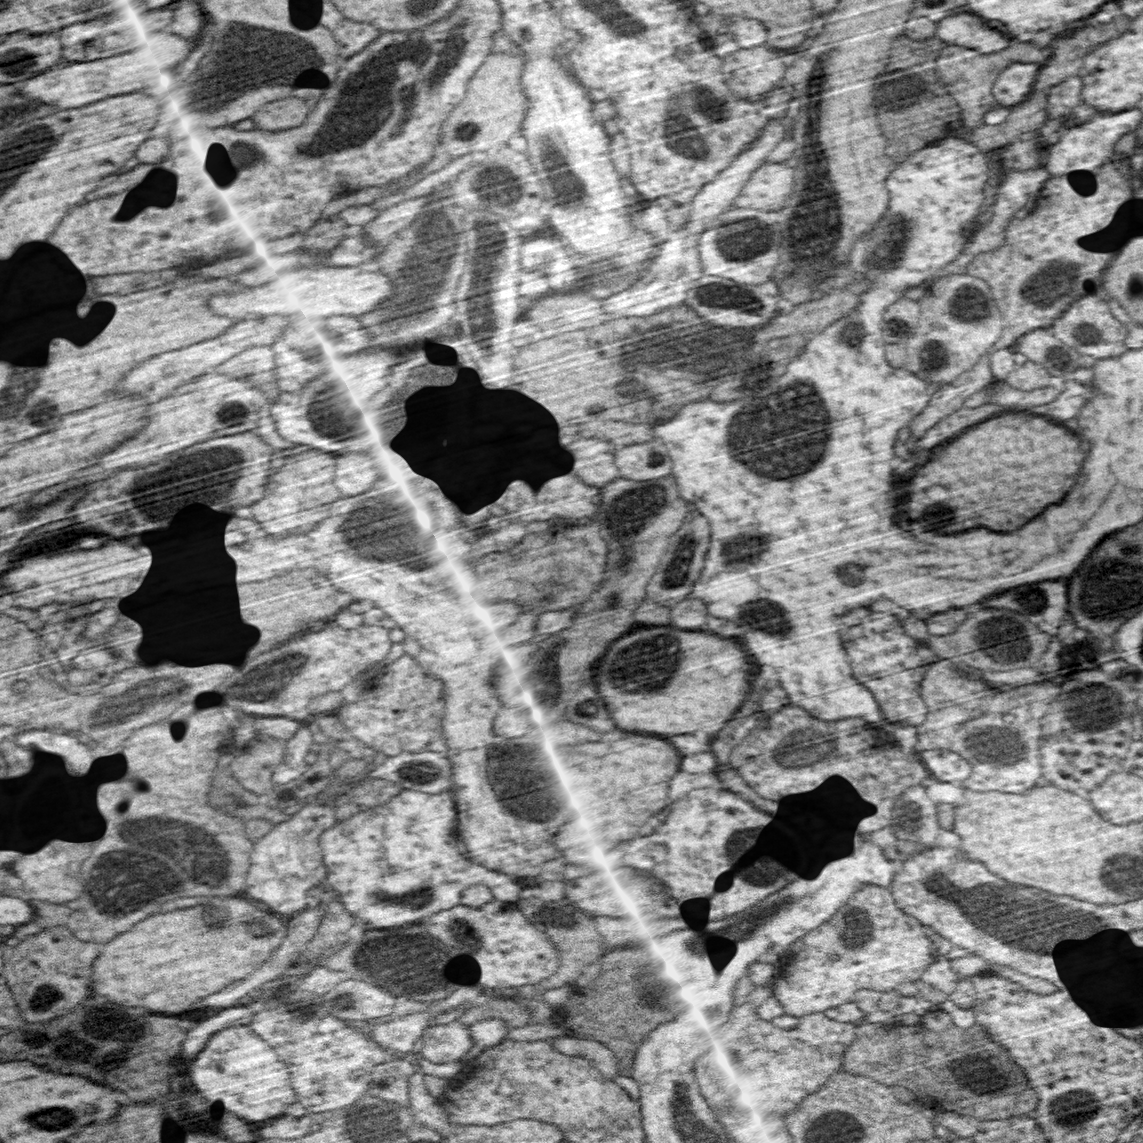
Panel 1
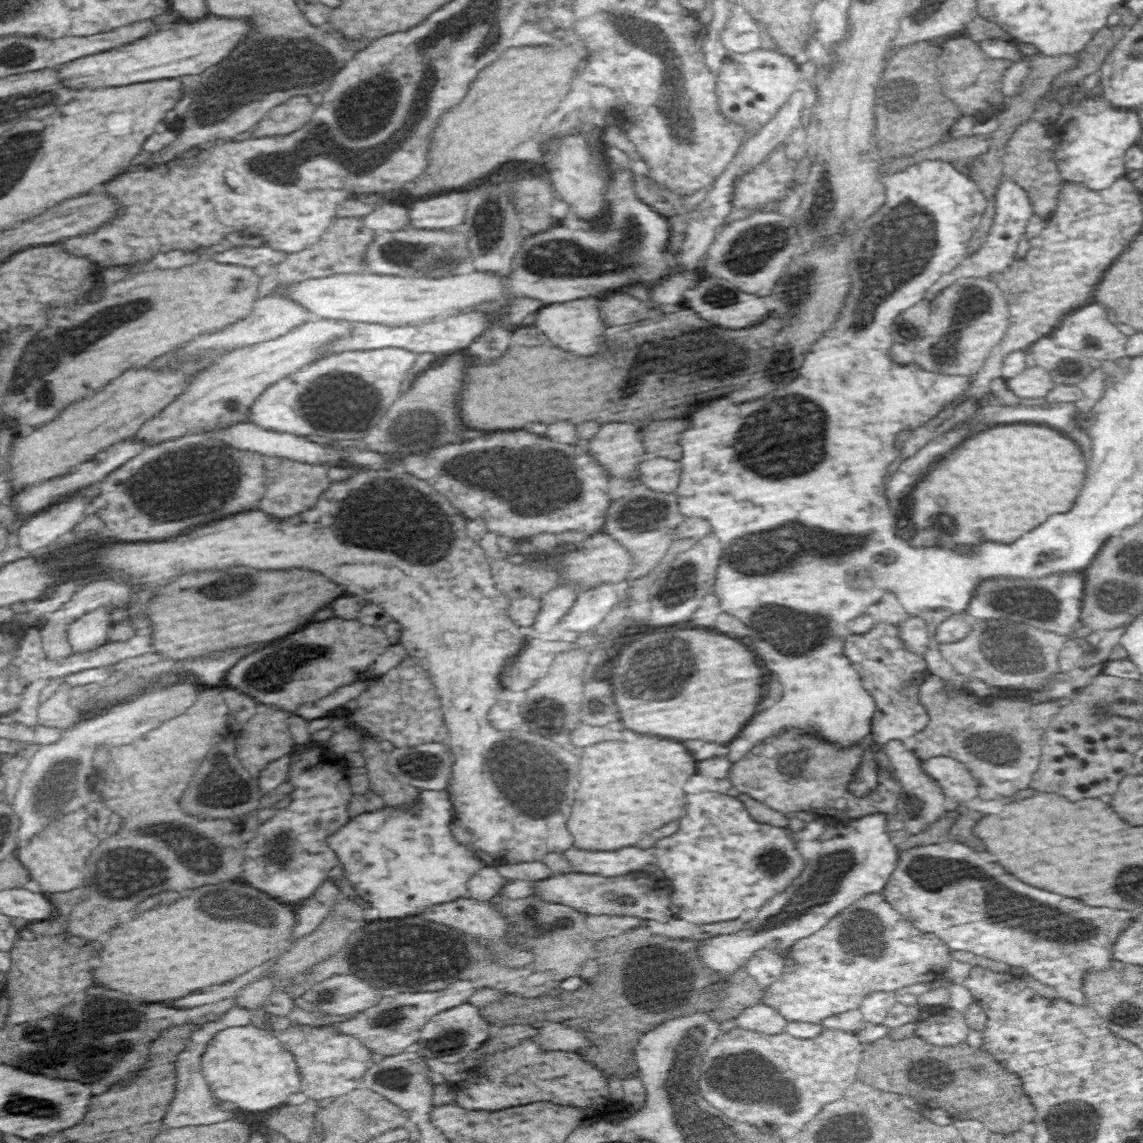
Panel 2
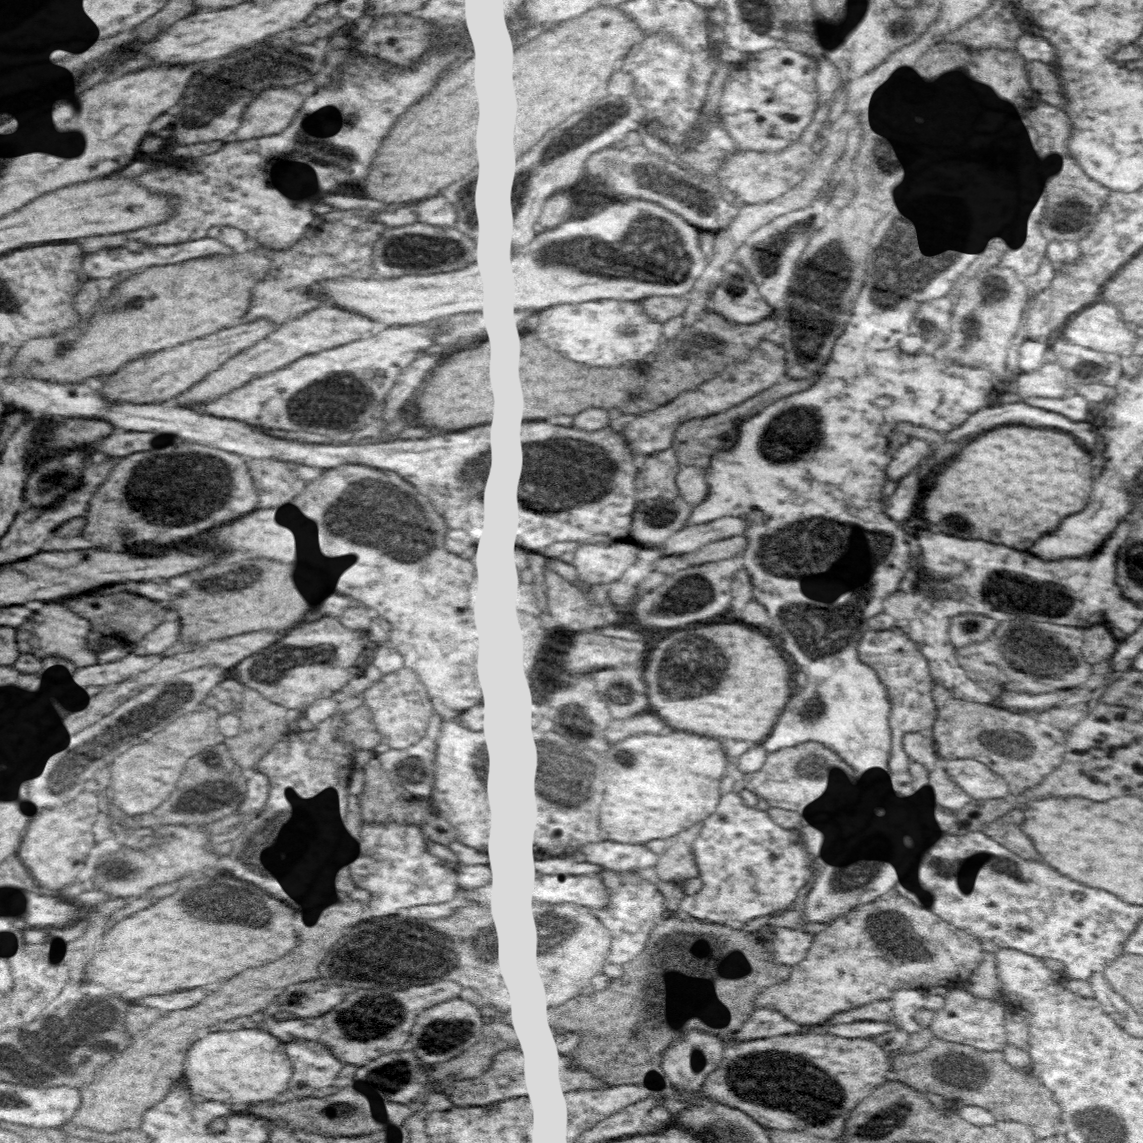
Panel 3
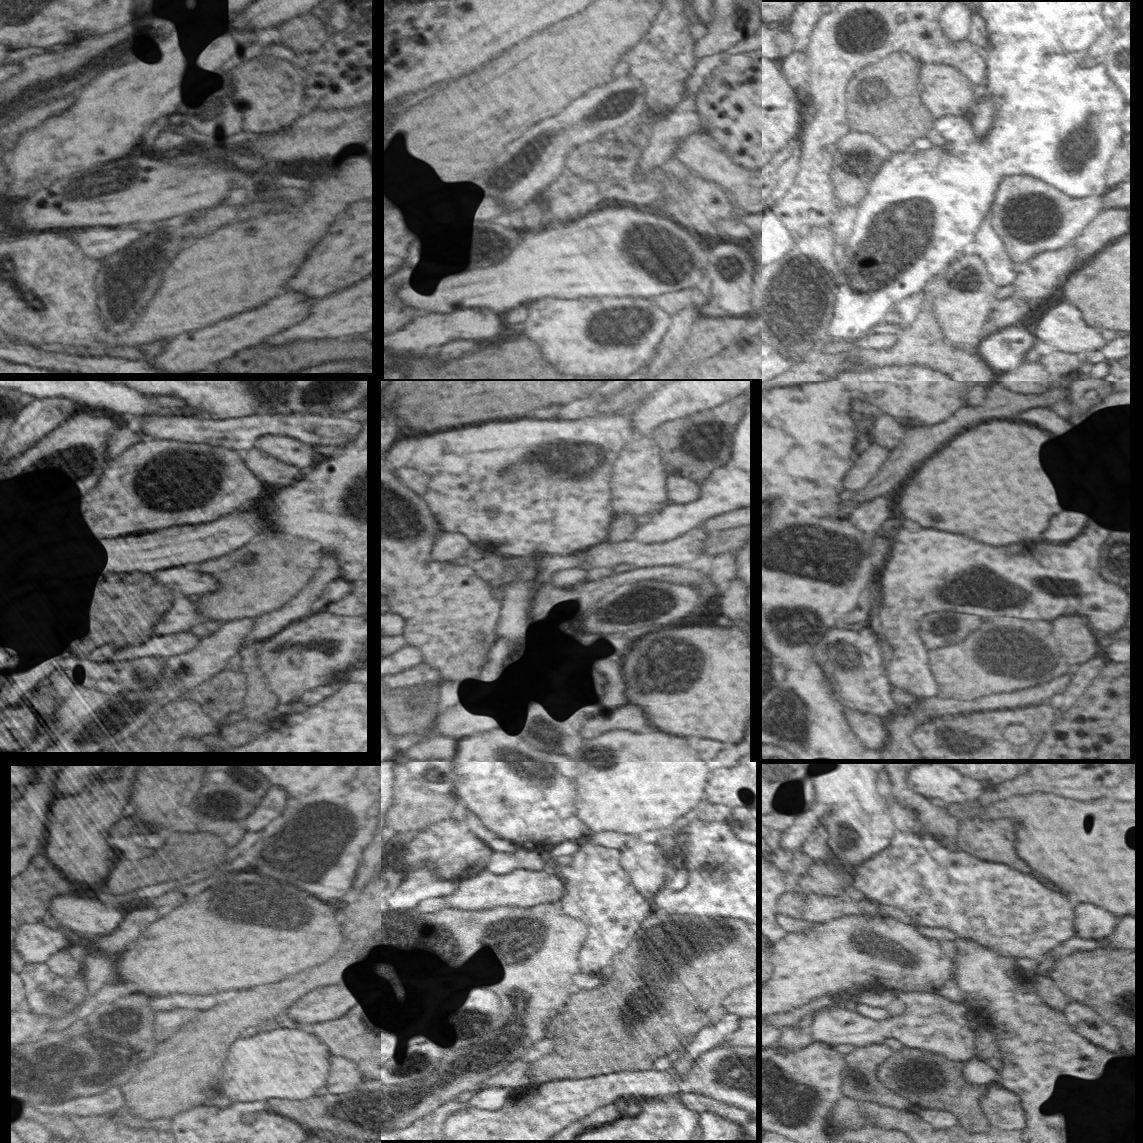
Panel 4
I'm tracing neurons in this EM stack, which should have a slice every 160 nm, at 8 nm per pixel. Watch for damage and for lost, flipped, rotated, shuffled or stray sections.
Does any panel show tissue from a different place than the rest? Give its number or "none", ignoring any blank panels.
none

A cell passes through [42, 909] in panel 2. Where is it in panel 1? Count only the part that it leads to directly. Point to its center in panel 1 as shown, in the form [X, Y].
[1, 911]

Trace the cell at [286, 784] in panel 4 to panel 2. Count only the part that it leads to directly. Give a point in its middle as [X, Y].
[289, 858]

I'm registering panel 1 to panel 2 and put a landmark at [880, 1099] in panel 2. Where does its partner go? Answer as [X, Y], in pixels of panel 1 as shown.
[876, 1092]

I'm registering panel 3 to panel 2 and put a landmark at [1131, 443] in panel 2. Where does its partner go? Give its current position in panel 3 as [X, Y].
[1139, 442]

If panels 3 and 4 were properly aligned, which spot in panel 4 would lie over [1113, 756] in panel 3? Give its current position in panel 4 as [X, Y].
[1077, 753]

